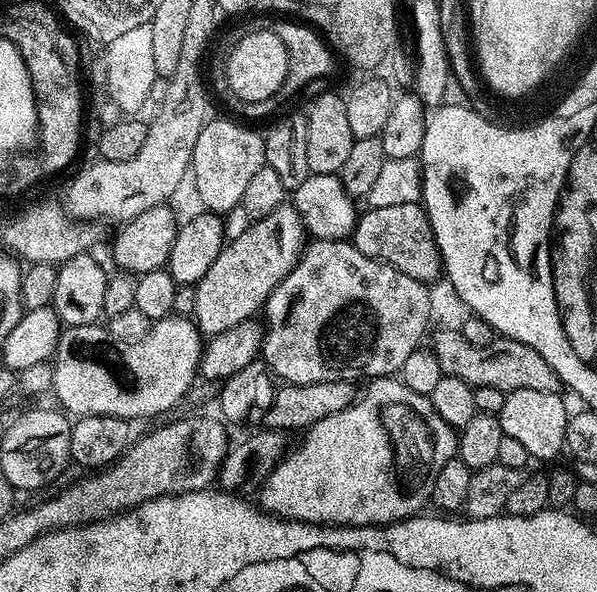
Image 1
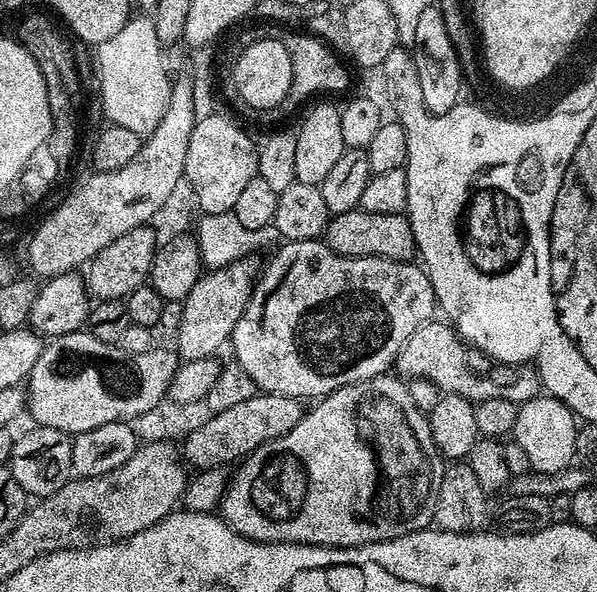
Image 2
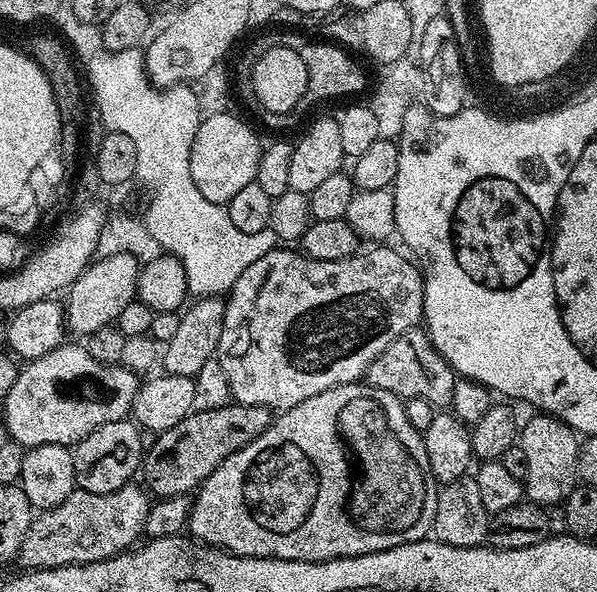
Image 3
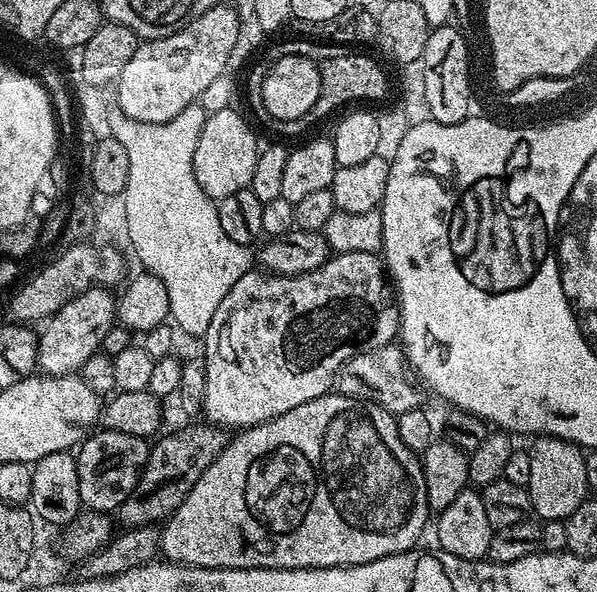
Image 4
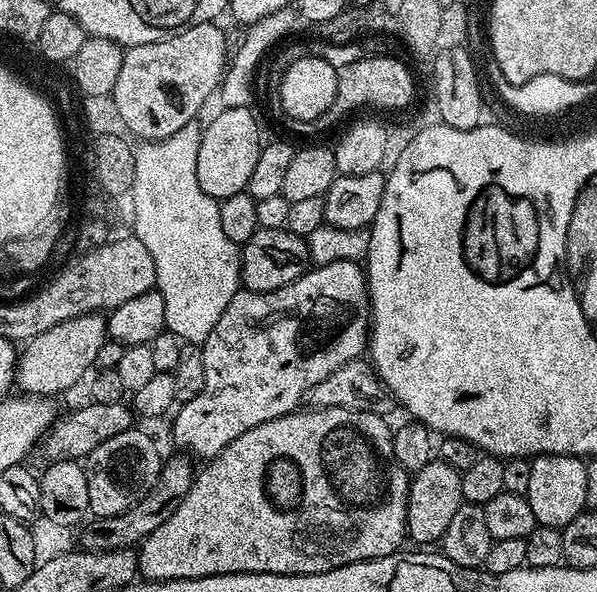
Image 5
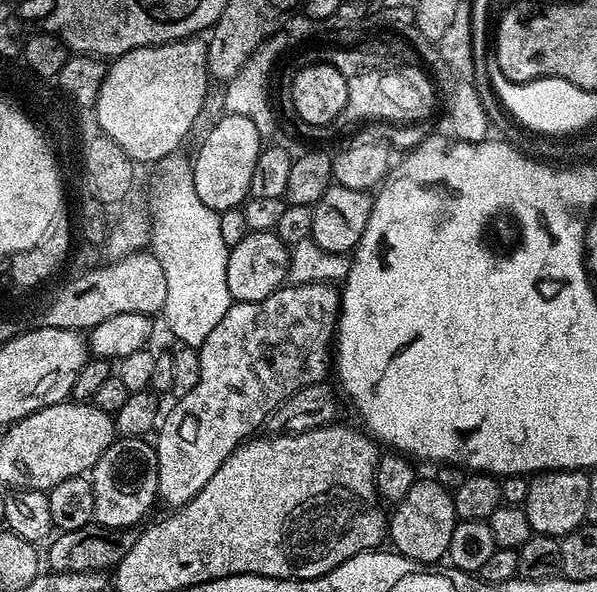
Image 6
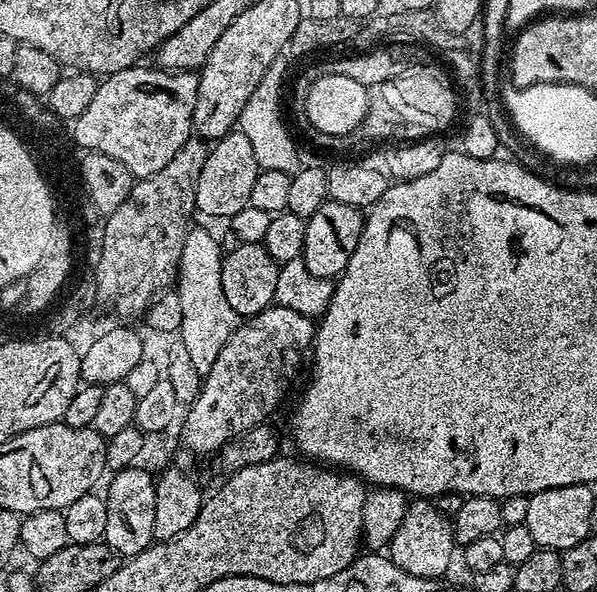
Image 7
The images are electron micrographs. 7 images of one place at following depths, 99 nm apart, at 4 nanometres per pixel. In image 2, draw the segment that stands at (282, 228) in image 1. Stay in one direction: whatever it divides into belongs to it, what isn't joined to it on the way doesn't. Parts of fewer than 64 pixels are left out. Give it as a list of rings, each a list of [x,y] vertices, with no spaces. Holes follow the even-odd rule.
[[[245,258],[225,268],[205,271],[198,282],[194,282],[194,290],[190,290],[183,301],[181,324],[174,331],[174,348],[181,361],[216,356],[219,348],[231,341],[234,326],[238,326],[238,318],[242,318],[242,310],[246,310],[246,302],[252,297],[252,286],[258,279],[258,264],[256,268],[254,261]]]

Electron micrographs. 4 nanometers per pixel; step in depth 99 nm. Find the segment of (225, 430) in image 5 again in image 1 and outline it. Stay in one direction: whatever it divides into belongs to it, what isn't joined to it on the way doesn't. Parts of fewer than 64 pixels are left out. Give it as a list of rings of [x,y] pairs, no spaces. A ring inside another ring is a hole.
[[[313,239],[300,253],[300,261],[278,282],[278,286],[270,294],[270,298],[264,303],[262,309],[262,327],[264,329],[264,343],[262,345],[262,360],[270,369],[271,375],[289,384],[309,384],[310,382],[334,382],[335,380],[350,380],[353,382],[363,381],[365,378],[379,378],[392,376],[399,373],[402,362],[414,354],[416,348],[421,347],[420,340],[429,331],[430,323],[430,292],[429,285],[423,280],[410,278],[410,274],[402,274],[389,264],[383,264],[380,260],[366,258],[362,250],[358,250],[347,239],[343,240],[318,240]]]

